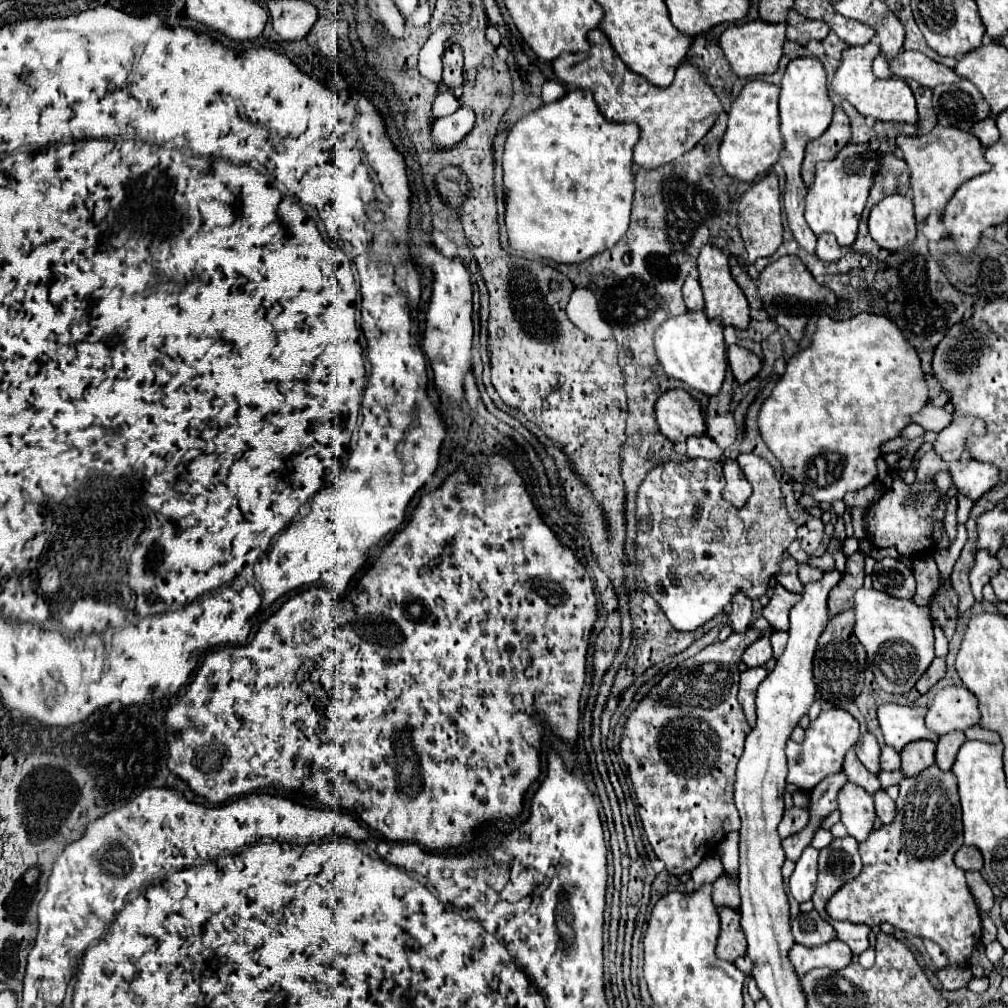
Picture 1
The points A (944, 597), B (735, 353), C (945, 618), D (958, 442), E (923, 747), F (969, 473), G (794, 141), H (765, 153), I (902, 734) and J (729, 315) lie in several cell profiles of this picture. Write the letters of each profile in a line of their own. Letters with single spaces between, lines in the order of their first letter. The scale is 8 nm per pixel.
A C
B
D
E
F
G
H
I
J

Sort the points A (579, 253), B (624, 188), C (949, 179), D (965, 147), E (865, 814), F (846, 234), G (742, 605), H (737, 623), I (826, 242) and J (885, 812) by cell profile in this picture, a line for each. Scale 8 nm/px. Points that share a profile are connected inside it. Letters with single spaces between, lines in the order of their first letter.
A B
C D
E
F
G H
I
J

